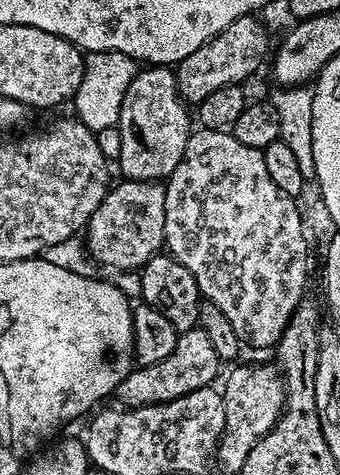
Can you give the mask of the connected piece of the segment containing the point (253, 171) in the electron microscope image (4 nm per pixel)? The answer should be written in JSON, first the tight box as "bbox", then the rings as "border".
{"bbox":[165,130,309,348],"border":[[[194,130],[187,141],[187,149],[183,149],[183,161],[175,165],[175,169],[165,183],[165,247],[168,254],[181,262],[189,270],[191,277],[195,277],[202,296],[219,309],[223,309],[227,321],[235,325],[235,333],[248,346],[250,343],[253,347],[272,348],[289,324],[289,318],[295,313],[297,306],[306,298],[305,286],[309,283],[309,243],[305,240],[305,223],[301,220],[301,211],[297,208],[297,202],[294,196],[284,195],[279,185],[271,181],[271,176],[267,173],[267,165],[263,161],[262,148],[243,145],[243,141],[239,141],[229,131]]]}

